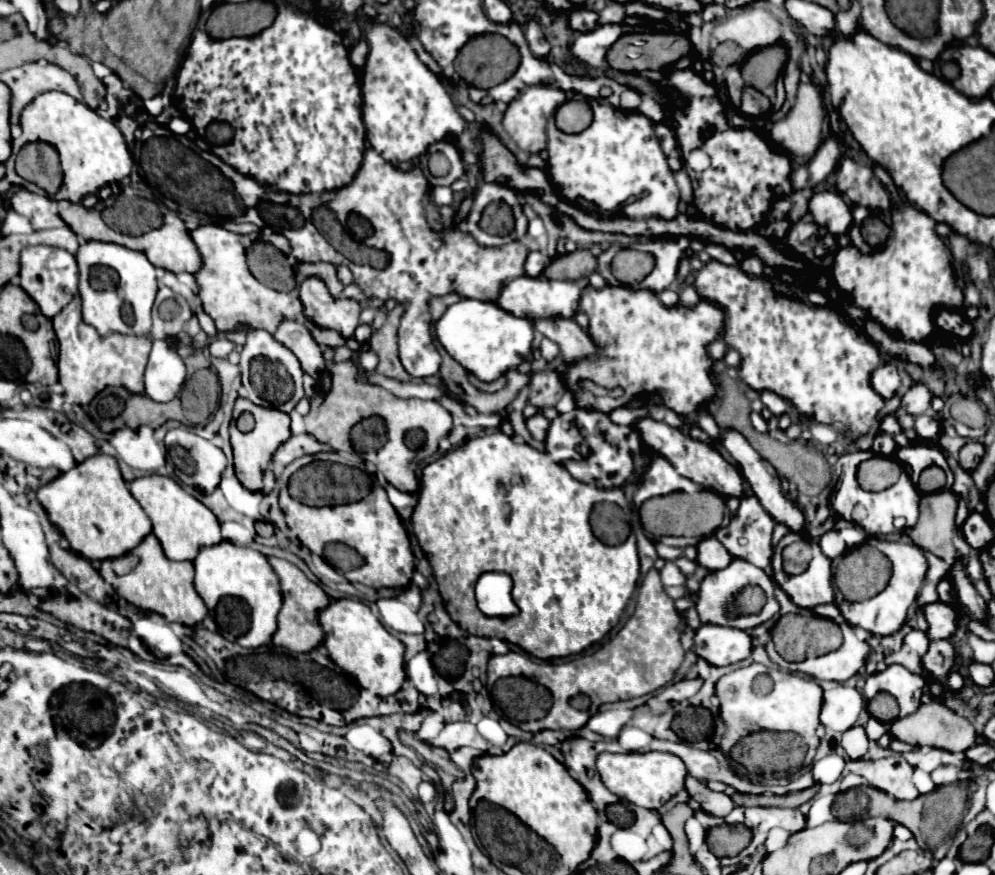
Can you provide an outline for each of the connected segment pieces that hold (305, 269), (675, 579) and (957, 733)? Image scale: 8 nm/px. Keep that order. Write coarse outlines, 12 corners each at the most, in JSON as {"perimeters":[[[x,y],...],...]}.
{"perimeters":[[[298,263],[296,281],[322,279],[334,297],[344,285],[332,263]],[[672,561],[660,577],[664,585],[684,585],[686,577]],[[934,701],[894,719],[890,735],[910,745],[966,751],[976,731]]]}

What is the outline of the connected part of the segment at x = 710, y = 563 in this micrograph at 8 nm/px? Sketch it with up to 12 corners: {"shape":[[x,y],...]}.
{"shape":[[716,537],[702,539],[696,563],[718,571],[728,567],[728,555]]}

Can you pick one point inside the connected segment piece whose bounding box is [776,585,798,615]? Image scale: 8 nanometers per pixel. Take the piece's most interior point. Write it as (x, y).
(787, 606)

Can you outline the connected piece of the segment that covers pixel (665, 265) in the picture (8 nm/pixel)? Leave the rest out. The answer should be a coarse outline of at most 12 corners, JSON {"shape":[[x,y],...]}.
{"shape":[[632,237],[652,253],[654,271],[640,289],[660,293],[674,283],[682,249],[672,241]]}

